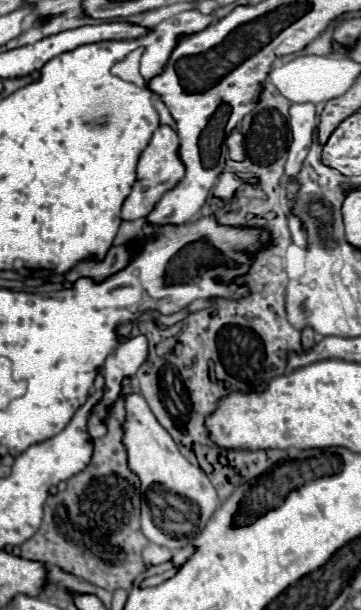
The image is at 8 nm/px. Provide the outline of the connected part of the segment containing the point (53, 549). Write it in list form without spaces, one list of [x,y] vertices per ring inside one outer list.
[[[125,396],[113,404],[109,412],[109,432],[95,440],[95,452],[89,466],[67,480],[65,492],[57,492],[47,498],[41,528],[35,536],[21,544],[23,558],[61,566],[65,572],[81,576],[109,592],[117,588],[133,588],[133,580],[147,568],[141,552],[149,544],[139,528],[141,482],[127,466],[123,422]]]

